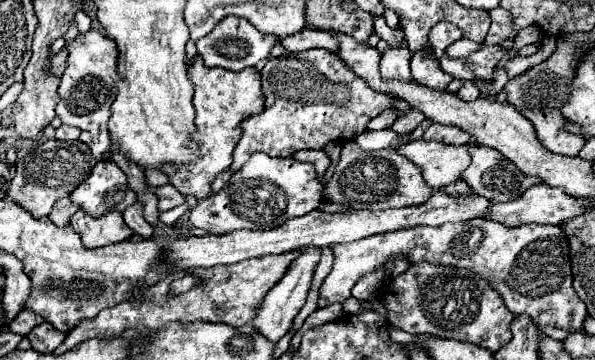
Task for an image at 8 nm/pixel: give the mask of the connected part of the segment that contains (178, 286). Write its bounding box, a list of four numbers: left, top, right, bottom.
[171,274,199,294]

